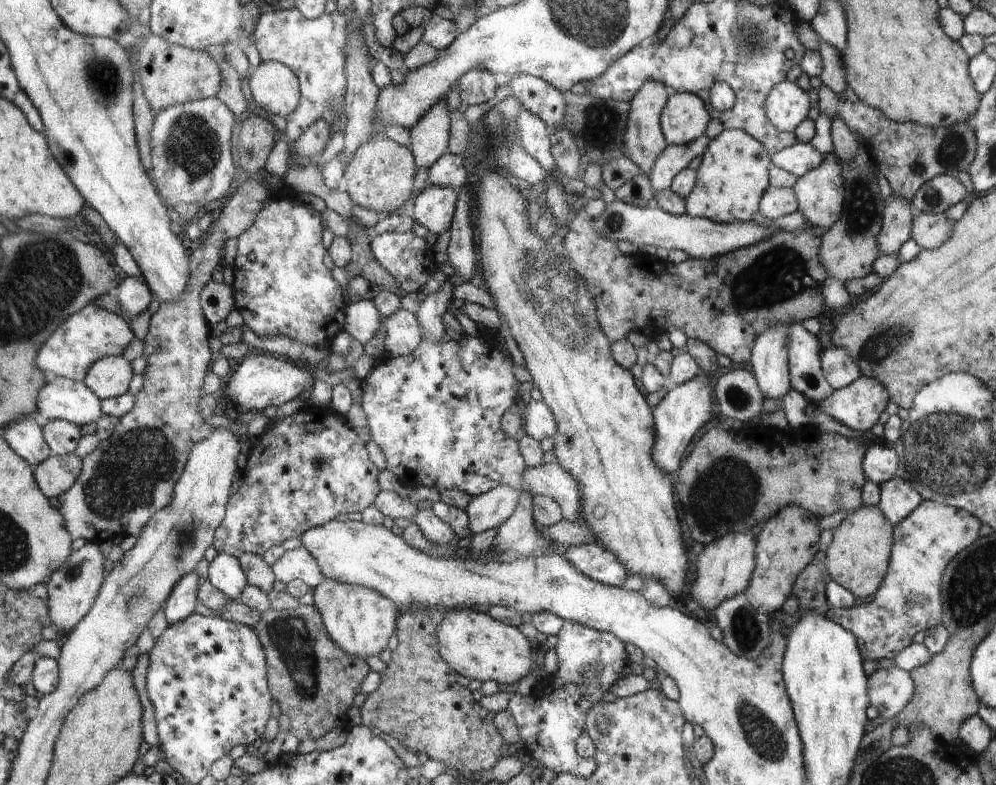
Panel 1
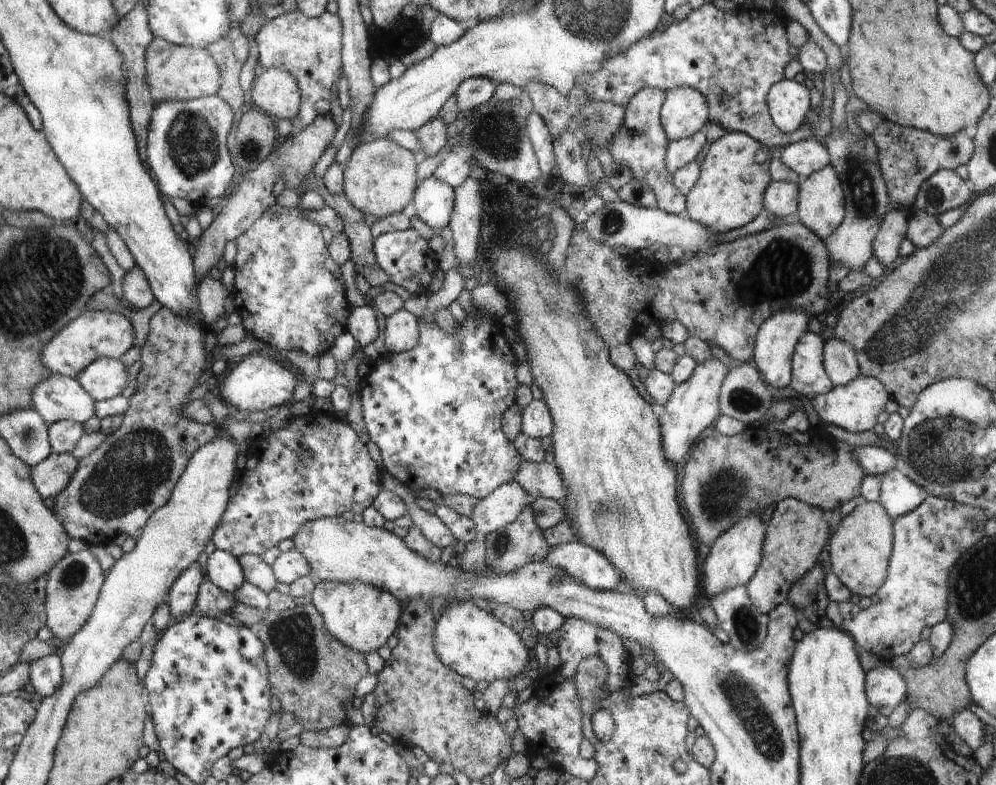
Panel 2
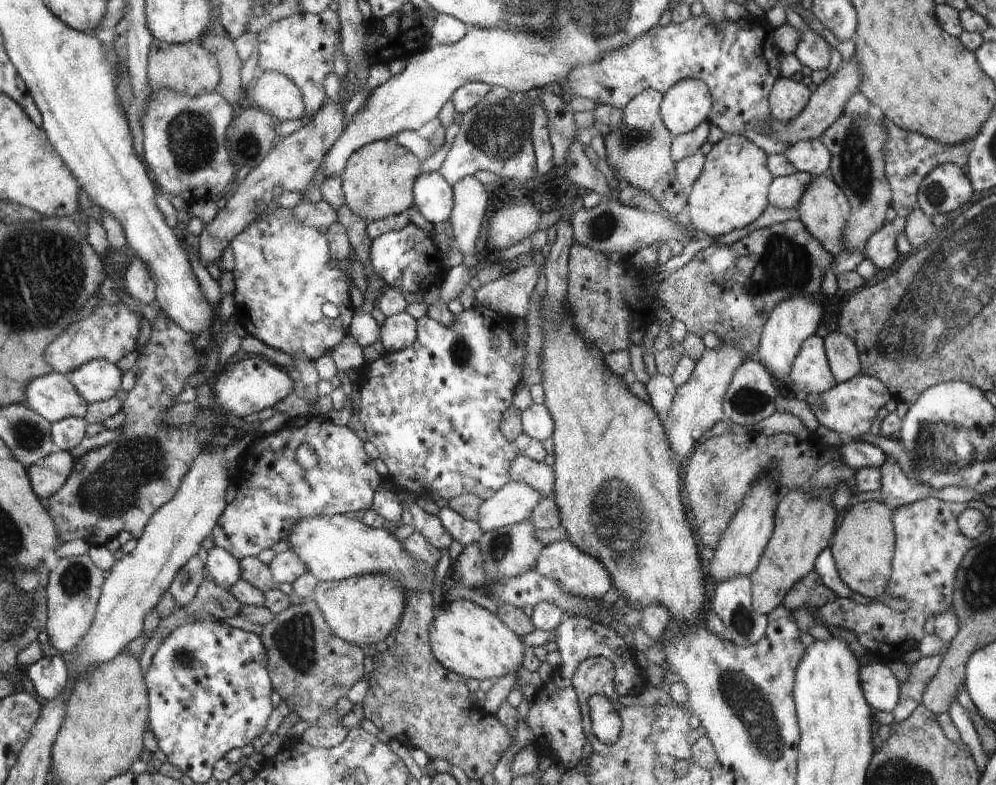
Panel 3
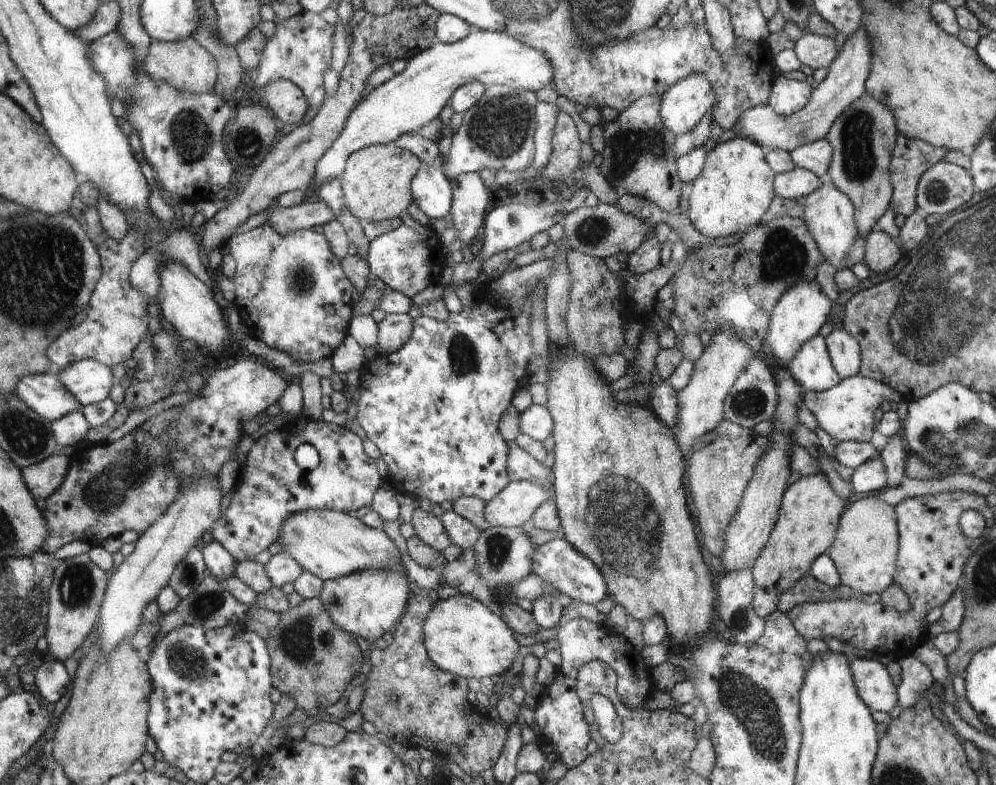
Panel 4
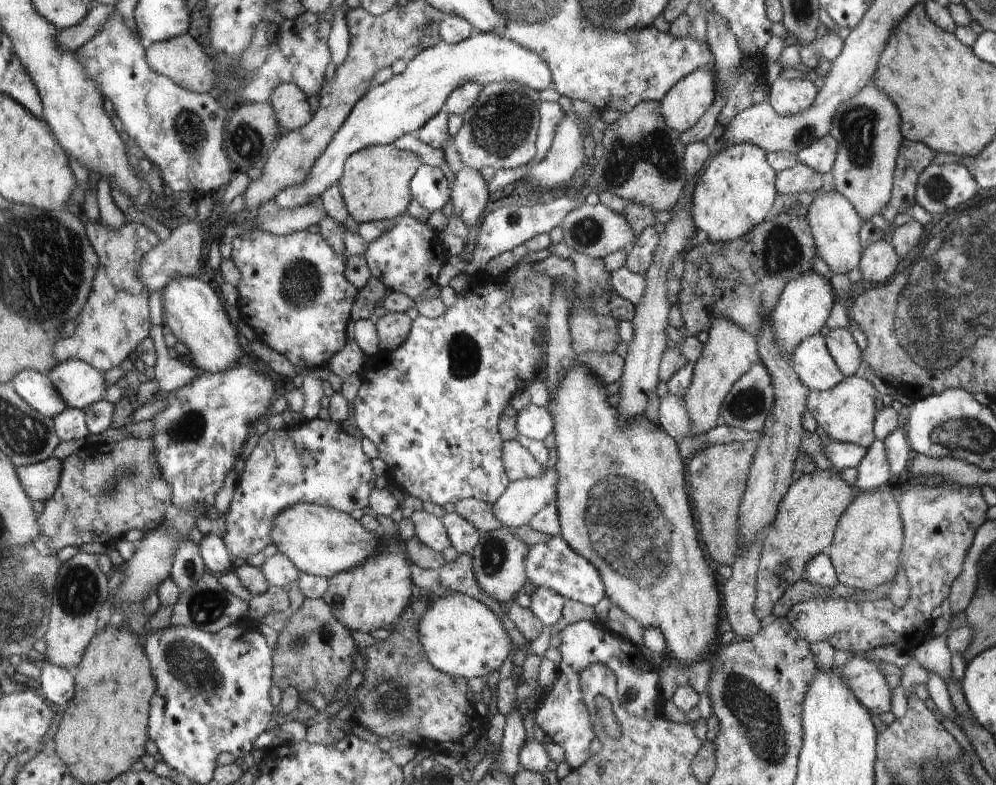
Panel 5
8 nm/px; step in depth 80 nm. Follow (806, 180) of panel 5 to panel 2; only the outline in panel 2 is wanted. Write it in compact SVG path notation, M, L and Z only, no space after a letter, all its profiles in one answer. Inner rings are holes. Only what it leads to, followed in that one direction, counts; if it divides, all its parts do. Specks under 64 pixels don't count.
M775 181L766 190L763 203L767 216L783 218L796 212L800 207L798 182Z

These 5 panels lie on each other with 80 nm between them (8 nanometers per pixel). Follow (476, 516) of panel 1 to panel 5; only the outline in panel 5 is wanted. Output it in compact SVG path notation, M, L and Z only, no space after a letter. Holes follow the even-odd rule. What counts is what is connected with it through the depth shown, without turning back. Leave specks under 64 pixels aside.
M555 466L545 468L545 473L538 478L512 481L501 497L492 504L492 512L498 518L498 522L513 530L518 530L524 525L529 525L540 508L546 508L548 504L557 502L558 471Z

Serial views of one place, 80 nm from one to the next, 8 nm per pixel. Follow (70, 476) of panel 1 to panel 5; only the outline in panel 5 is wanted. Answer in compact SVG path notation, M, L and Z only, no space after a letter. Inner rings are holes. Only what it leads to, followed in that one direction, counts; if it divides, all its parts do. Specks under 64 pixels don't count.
M48 457L42 462L17 467L17 474L30 498L44 502L56 490L62 472L63 461L58 457Z

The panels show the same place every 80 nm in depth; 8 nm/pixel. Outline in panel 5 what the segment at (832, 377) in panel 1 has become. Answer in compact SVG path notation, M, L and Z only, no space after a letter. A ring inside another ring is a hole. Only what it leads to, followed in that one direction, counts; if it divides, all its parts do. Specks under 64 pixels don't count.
M848 329L830 330L829 334L825 336L825 342L842 374L846 377L856 375L856 370L862 362L860 360L862 354L860 354L858 344Z

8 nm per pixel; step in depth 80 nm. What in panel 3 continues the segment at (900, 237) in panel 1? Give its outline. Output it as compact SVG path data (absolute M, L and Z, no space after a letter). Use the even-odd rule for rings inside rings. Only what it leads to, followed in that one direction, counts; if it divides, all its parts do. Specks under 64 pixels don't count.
M903 217L893 218L866 242L865 257L872 260L879 271L888 269L898 260L900 254L896 250L896 234L904 230L904 222Z

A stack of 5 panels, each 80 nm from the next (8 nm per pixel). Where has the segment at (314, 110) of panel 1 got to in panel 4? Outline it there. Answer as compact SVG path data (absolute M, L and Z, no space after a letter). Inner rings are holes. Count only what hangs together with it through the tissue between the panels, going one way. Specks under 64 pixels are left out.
M330 10L327 13L311 13L303 11L292 19L284 19L276 22L276 30L272 38L266 40L260 62L251 78L254 80L256 91L264 88L268 82L274 82L280 78L302 86L302 94L306 96L311 107L320 107L330 93L326 91L326 74L330 74L332 68L332 38L336 24L342 24L342 18L338 16L338 10Z

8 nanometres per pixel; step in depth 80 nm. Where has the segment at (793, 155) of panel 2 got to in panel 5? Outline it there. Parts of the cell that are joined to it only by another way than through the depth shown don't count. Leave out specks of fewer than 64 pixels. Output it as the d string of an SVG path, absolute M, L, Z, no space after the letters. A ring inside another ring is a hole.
M830 134L796 154L797 162L813 167L820 174L830 172L835 163L838 143Z

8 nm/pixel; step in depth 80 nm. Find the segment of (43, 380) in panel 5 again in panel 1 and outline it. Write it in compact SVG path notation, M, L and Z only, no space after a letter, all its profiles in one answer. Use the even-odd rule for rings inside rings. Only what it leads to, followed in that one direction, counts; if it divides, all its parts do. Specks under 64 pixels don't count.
M50 377L38 397L38 416L43 421L63 419L82 427L102 416L102 400L84 381Z

